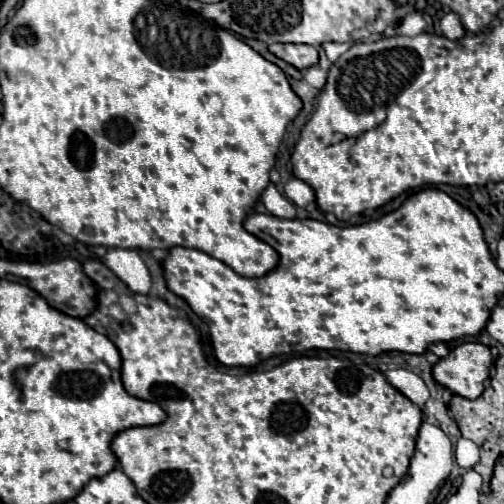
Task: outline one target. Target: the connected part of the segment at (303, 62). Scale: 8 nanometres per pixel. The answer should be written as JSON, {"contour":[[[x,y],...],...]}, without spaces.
{"contour":[[[269,44],[269,52],[273,52],[277,58],[285,60],[287,64],[295,66],[297,70],[305,70],[313,64],[317,64],[317,48],[309,44]]]}

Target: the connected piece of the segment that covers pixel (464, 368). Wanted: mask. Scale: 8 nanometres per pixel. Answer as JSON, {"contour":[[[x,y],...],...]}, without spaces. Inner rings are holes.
{"contour":[[[463,342],[433,366],[433,378],[453,394],[473,400],[485,390],[491,362],[493,358],[485,344]]]}

